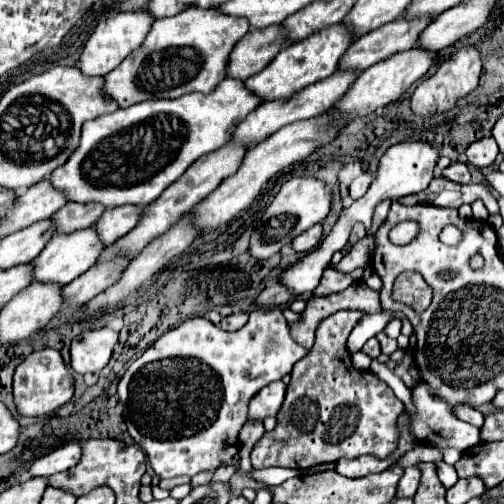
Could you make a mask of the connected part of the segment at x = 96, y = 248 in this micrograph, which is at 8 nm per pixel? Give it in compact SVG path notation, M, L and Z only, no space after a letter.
M93 228L75 230L71 234L55 234L51 242L43 248L43 252L33 260L35 266L35 282L57 282L61 286L75 280L79 274L87 272L91 266L95 266L95 260L99 258L99 252L105 244L99 244L99 234Z

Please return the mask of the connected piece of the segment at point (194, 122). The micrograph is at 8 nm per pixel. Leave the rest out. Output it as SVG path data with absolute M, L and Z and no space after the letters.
M225 78L211 94L191 92L175 100L147 100L147 104L97 116L83 124L79 148L51 174L49 182L71 202L101 202L105 208L151 204L197 158L225 146L235 124L257 106L259 100L247 92L245 82Z

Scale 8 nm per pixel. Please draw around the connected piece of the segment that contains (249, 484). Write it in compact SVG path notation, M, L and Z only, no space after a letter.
M239 472L239 474L235 474L235 476L229 480L229 488L231 488L231 494L233 494L233 496L241 496L241 490L243 490L243 488L259 490L259 488L263 488L263 486L261 486L259 482L255 482L253 478L243 476L243 474Z

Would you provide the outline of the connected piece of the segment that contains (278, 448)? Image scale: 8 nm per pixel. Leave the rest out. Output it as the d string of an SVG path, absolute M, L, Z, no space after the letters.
M339 310L321 320L315 332L315 348L305 358L295 362L285 402L277 414L277 426L265 432L251 450L253 468L301 468L339 458L357 458L371 454L387 458L397 448L397 418L403 412L403 402L393 390L369 370L357 370L345 348L347 336L363 314Z

